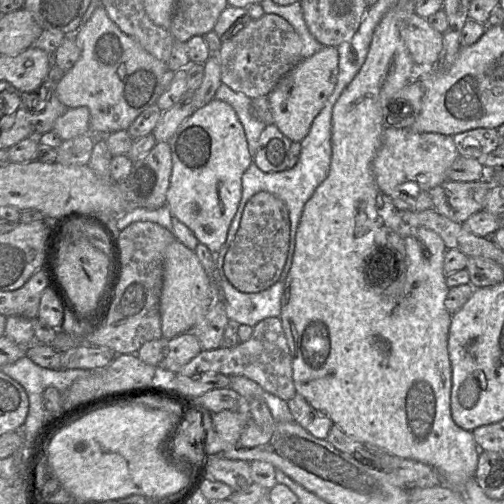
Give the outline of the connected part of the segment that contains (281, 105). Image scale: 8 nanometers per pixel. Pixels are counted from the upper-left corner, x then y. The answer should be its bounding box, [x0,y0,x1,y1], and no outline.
[268,46,338,142]

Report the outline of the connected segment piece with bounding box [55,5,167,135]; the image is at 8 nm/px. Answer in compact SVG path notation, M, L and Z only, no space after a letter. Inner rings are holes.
M100 5L90 19L82 24L73 38L80 49L80 57L74 66L65 72L56 85L56 95L68 108L87 107L90 112L89 132L108 135L127 130L133 121L148 107L155 104L162 94L162 78L167 63L147 52L136 40L126 35L109 18L105 8Z

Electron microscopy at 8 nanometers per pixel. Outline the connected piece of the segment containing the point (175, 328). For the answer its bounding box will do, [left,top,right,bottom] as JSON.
[160,240,223,340]

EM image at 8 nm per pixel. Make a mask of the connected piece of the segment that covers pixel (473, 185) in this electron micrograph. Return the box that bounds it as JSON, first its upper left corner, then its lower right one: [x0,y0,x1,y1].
[429,176,491,223]

